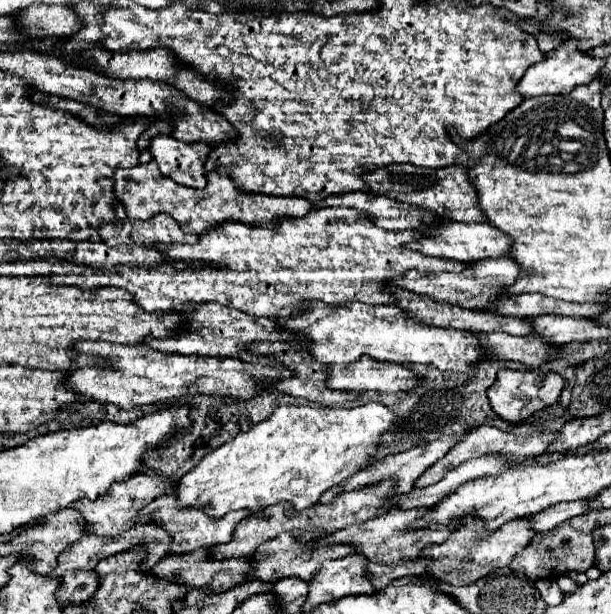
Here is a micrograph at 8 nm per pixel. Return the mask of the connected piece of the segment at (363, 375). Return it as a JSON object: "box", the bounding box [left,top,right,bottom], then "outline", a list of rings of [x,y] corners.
{"box":[326,356,416,392],"outline":[[[362,356],[350,364],[330,364],[326,386],[334,390],[398,392],[414,388],[416,378],[406,366]]]}

